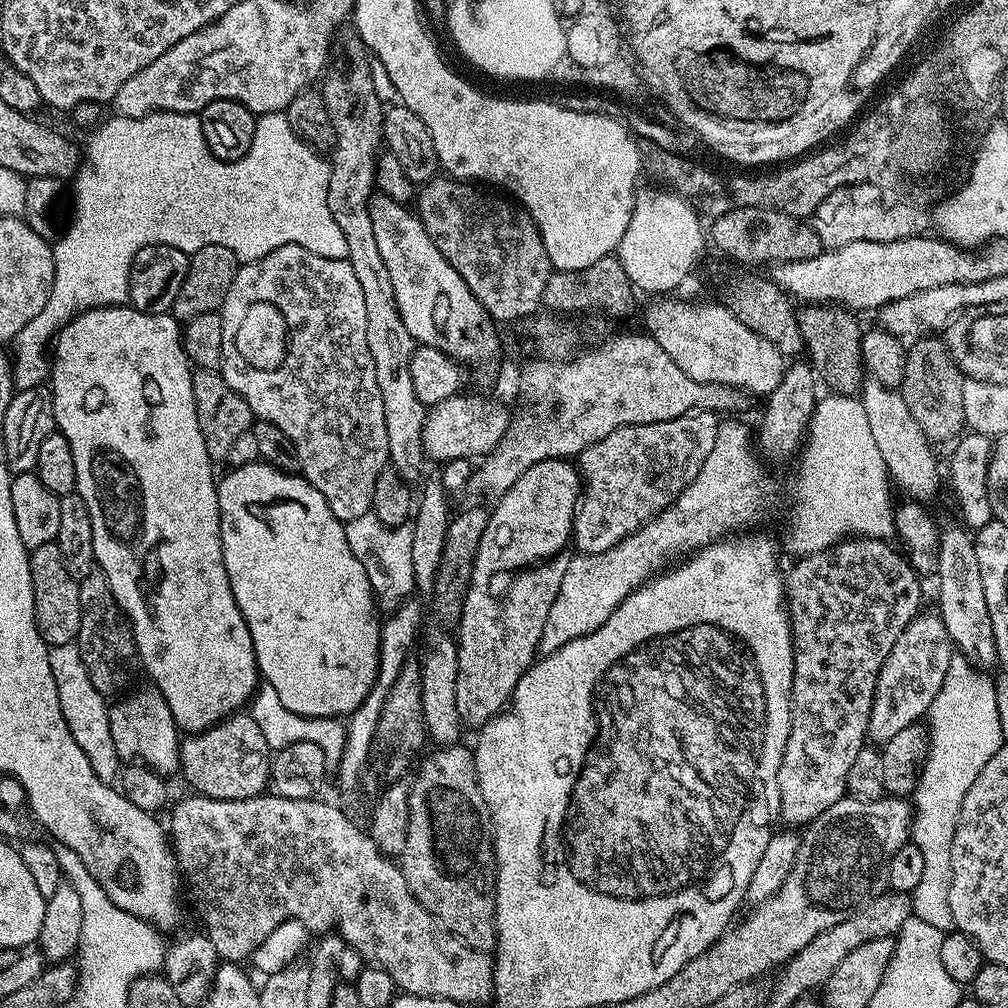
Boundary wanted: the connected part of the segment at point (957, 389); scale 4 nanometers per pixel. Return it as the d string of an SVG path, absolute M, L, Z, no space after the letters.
M925 334L913 339L906 351L906 374L902 374L898 391L910 410L910 418L918 422L922 434L926 434L933 445L940 446L947 440L955 441L966 428L962 410L962 386L966 379L964 373L952 361L947 343L939 335Z

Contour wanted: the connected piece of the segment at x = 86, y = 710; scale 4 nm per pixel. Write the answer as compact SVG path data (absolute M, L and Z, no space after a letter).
M75 643L49 647L48 657L50 670L54 670L54 682L58 686L58 702L70 726L70 734L74 734L74 742L78 742L78 746L82 746L82 754L90 758L94 774L98 774L102 782L112 784L122 771L122 759L115 749L113 735L110 734L109 705L106 697L94 690L94 682L90 682L90 674L86 674L82 654Z

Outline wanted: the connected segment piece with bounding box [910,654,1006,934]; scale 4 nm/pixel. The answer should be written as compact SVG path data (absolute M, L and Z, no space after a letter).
M953 655L950 662L950 670L946 670L946 678L942 682L942 690L938 690L938 698L934 698L933 704L930 706L926 715L926 727L928 729L928 757L926 758L926 766L920 775L920 781L914 793L914 815L910 825L911 843L918 846L918 850L922 850L923 873L922 878L918 882L918 886L911 892L912 898L912 915L922 918L922 922L928 923L930 926L936 927L940 932L945 934L955 929L954 914L950 914L950 882L952 881L952 867L950 866L950 846L954 846L954 830L958 822L958 814L962 810L962 798L966 798L966 790L970 790L970 786L974 782L974 778L978 778L978 774L982 774L982 766L986 766L986 762L990 762L990 758L994 758L994 754L998 754L1000 748L1005 747L1006 737L1002 734L1002 722L998 714L998 698L993 681L987 680L985 673L976 665L971 664L965 656Z

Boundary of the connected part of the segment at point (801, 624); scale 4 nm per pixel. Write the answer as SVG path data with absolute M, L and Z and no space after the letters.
M865 536L855 538L841 538L834 546L826 550L818 550L809 556L799 557L792 569L787 569L784 582L784 595L788 610L788 621L792 627L792 649L794 650L794 678L792 679L792 725L786 742L786 750L782 754L782 766L778 766L778 798L780 799L780 820L785 825L807 826L817 820L834 802L845 799L846 778L854 766L854 758L866 747L868 737L868 723L870 722L871 706L874 702L874 686L878 682L878 674L882 670L882 662L894 650L894 642L898 642L898 634L906 630L906 626L921 611L920 583L921 577L907 559L904 560L891 548L888 540L875 540Z

